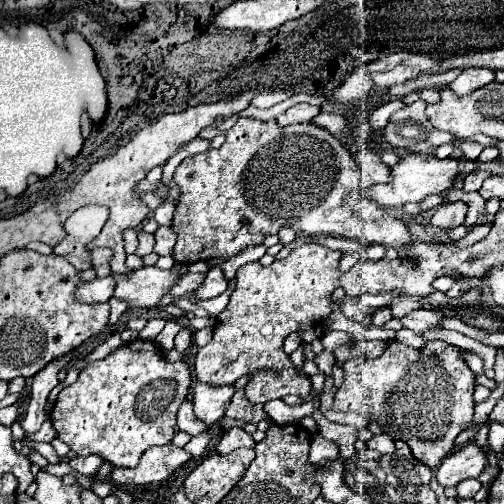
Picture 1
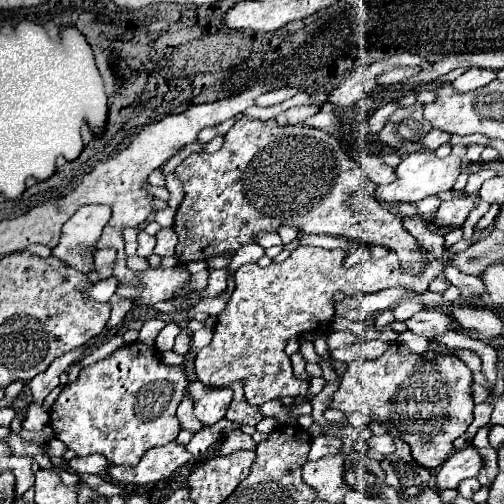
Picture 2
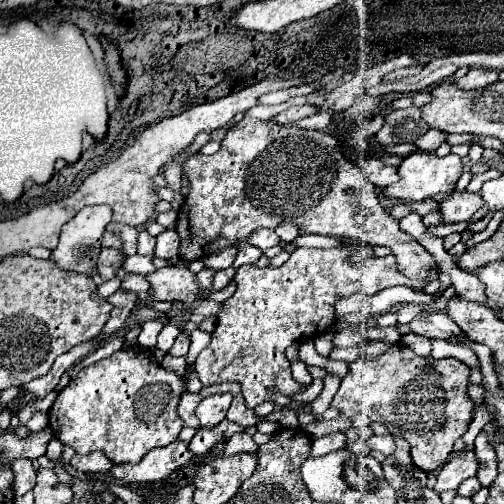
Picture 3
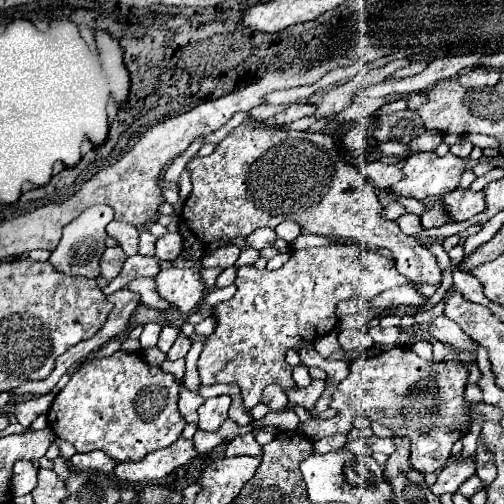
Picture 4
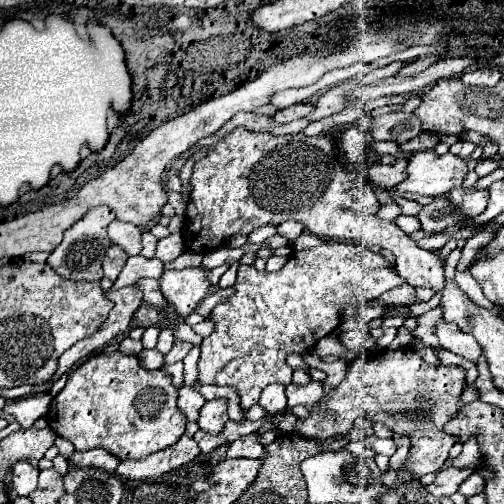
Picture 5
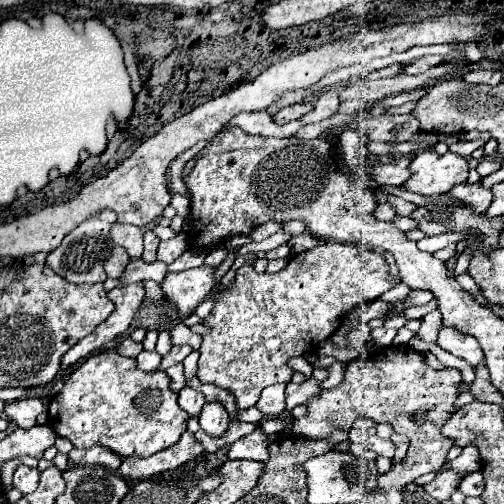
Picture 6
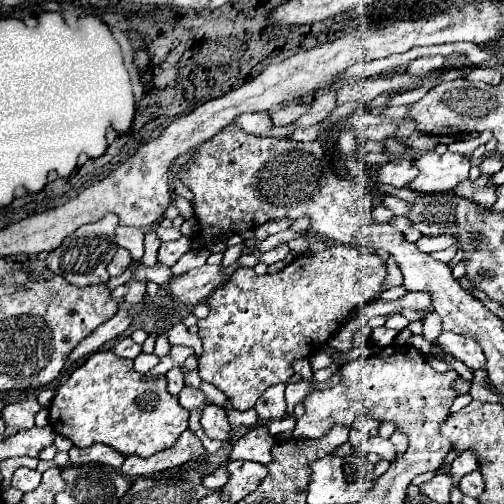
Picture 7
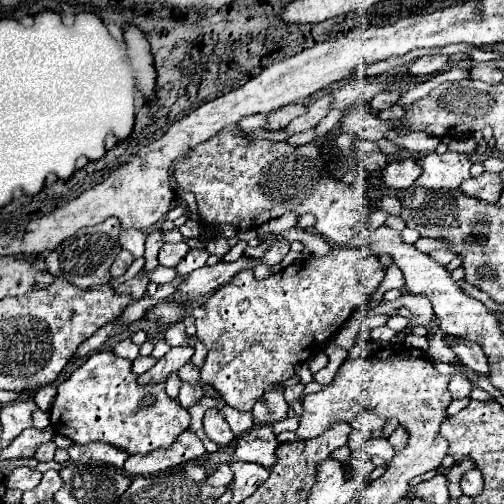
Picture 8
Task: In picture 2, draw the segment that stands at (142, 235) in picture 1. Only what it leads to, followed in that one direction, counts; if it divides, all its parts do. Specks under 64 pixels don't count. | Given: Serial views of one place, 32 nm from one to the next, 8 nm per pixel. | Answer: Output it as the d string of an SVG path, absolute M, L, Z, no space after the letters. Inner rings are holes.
M140 230L138 232L138 256L150 256L152 254L152 250L154 250L154 236L150 236L150 234L146 234L144 230Z

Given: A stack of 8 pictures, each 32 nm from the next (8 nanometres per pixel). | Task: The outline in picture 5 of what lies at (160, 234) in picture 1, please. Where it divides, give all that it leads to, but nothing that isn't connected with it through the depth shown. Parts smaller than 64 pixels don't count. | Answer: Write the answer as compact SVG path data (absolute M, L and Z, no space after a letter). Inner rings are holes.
M170 234L162 238L156 246L156 258L162 262L172 262L184 252L184 238L182 234Z

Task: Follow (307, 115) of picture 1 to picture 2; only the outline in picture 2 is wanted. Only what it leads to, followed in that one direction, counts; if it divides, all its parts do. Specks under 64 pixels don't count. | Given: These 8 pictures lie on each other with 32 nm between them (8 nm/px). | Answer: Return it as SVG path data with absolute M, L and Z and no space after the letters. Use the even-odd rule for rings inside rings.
M294 106L294 108L290 108L290 110L286 110L286 112L282 112L280 116L276 116L276 122L280 124L280 126L286 126L286 124L302 124L306 118L310 118L310 116L314 116L314 114L318 114L320 112L320 106Z

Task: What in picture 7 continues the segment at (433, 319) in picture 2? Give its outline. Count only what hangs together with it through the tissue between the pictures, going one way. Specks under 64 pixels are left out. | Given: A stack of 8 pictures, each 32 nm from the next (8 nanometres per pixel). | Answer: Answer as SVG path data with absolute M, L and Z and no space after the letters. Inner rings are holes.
M444 332L438 336L438 344L452 356L460 358L462 362L466 362L472 370L478 368L486 368L486 358L484 352L480 348L480 344L476 344L476 340L460 336L456 332Z

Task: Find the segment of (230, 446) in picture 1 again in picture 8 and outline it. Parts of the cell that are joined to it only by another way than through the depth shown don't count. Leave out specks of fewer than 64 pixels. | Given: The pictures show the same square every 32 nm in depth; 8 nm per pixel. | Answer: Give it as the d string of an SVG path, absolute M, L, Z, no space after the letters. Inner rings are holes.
M268 424L256 426L236 442L234 460L256 462L264 468L270 468L276 462L276 456L274 456L276 446L278 446L278 440L272 432L272 426Z

